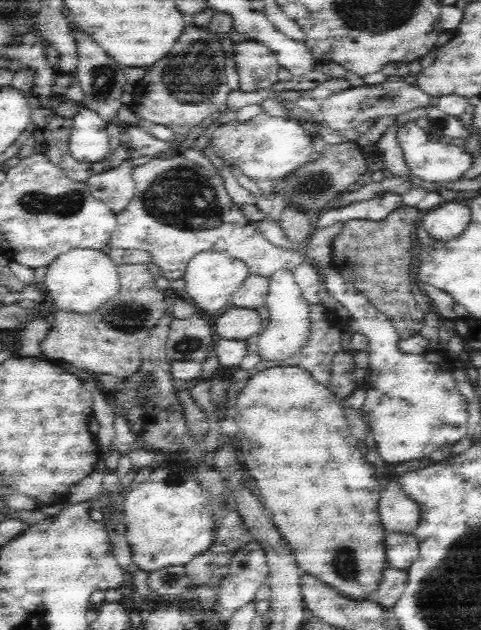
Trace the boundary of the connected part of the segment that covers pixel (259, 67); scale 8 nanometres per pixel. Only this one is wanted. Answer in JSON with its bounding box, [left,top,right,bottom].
[235,40,281,91]

